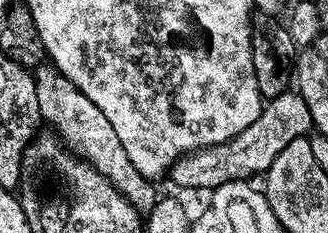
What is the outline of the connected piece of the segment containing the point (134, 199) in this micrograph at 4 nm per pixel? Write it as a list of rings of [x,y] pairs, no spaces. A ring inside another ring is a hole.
[[[40,65],[34,68],[35,88],[37,89],[37,105],[44,124],[47,123],[52,132],[76,155],[92,163],[123,196],[135,206],[140,213],[150,212],[157,198],[156,184],[146,179],[137,169],[133,169],[133,161],[129,161],[129,153],[125,153],[113,124],[105,118],[105,113],[69,81],[53,65]],[[47,66],[47,67],[46,67]]]

